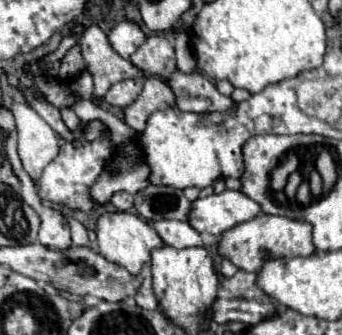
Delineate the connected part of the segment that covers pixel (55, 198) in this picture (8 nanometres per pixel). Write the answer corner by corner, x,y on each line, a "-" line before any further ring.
108,135
92,143
76,143
76,141
60,139
60,155
44,169
40,181
36,183
40,199
48,199
52,203
64,203
70,209
90,211
94,203
88,197
88,189
94,183
94,179
100,175
102,165
110,155
112,155
112,147
108,141

